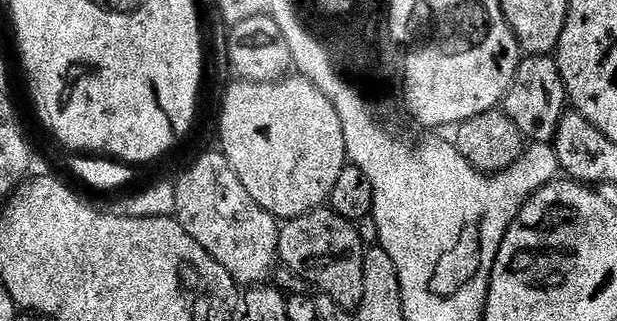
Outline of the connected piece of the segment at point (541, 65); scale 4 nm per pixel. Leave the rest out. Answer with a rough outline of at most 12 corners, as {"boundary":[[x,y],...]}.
{"boundary":[[551,54],[521,58],[502,110],[551,142],[566,113]]}

